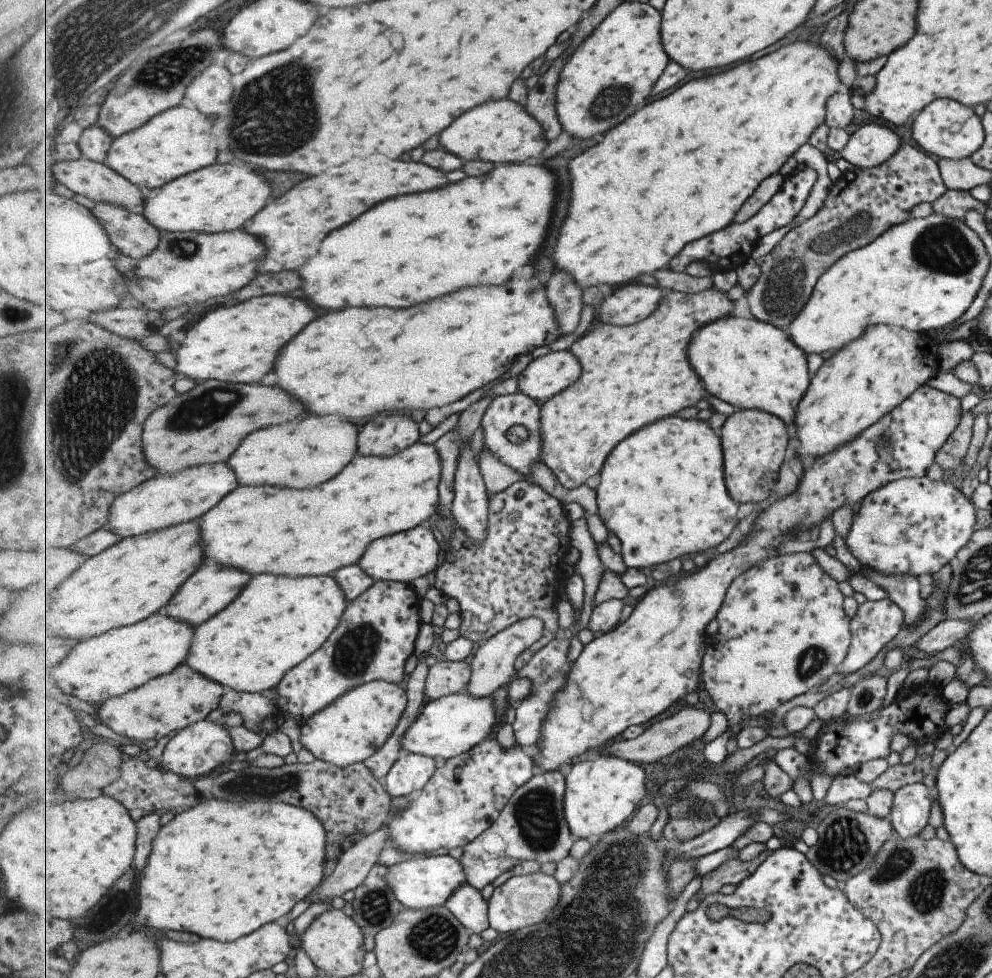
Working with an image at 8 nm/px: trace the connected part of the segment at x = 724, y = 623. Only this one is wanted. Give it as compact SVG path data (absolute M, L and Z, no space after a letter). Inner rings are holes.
M810 552L777 555L775 558L761 562L759 566L755 566L754 569L748 570L745 574L741 574L739 578L733 581L727 591L726 602L719 611L717 622L721 624L721 628L715 636L708 636L707 654L703 659L704 689L708 692L717 709L726 716L729 723L728 728L733 731L734 735L737 735L743 728L741 725L743 720L753 718L753 716L763 716L763 714L769 714L769 712L773 713L785 702L789 702L808 690L823 685L827 678L833 676L841 668L850 648L850 618L843 612L843 596L837 590L835 580L819 566Z

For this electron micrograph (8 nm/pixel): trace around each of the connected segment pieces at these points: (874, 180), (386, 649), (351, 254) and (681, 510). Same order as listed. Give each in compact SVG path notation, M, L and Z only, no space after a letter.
M900 144L899 150L880 164L871 168L857 168L841 173L831 185L823 206L813 216L803 221L802 225L789 231L785 237L761 260L762 273L755 286L746 292L751 314L759 320L778 326L787 332L795 318L803 312L803 306L809 301L814 285L822 274L852 250L861 248L872 239L883 234L889 226L905 222L909 218L909 210L921 202L932 203L946 191L941 180L937 162L917 150L911 144Z
M379 580L375 581L375 584L366 593L350 601L346 613L342 616L342 621L326 644L291 669L286 677L279 682L279 686L275 688L279 693L277 702L279 713L288 715L294 721L299 721L298 724L301 726L357 686L378 680L386 680L391 684L401 682L405 676L405 664L407 664L409 656L414 655L415 644L417 644L423 625L421 599L410 583Z
M511 163L509 165L496 166L493 172L483 174L483 176L465 177L457 184L433 190L433 192L421 192L421 194L409 194L409 196L399 196L399 198L391 198L379 206L375 206L373 210L369 210L367 214L359 216L355 222L335 230L335 234L329 234L323 240L323 246L319 248L319 254L315 254L315 258L311 258L309 264L299 268L299 274L303 276L303 290L305 296L319 306L321 310L345 310L351 306L357 308L377 308L377 306L389 306L389 308L411 308L417 304L423 304L427 300L435 300L439 296L447 296L451 292L457 292L461 288L469 288L469 286L491 286L491 284L503 284L511 278L511 274L525 266L527 262L531 262L531 258L537 254L539 246L545 240L547 234L547 226L551 220L551 212L553 212L553 202L555 202L555 176L553 172L549 172L545 163L539 166L525 165L519 163Z
M671 416L637 430L621 442L599 474L596 495L603 523L621 542L626 568L647 568L695 552L707 552L725 542L741 519L740 505L725 484L726 458L717 432L707 421Z

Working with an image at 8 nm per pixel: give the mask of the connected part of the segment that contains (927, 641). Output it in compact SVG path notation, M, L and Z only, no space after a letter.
M943 619L923 634L912 646L925 654L935 654L949 646L957 645L969 634L973 621Z

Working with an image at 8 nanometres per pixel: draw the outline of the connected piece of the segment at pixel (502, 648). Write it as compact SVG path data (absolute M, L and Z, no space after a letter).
M531 617L526 621L516 622L507 630L503 630L502 633L495 634L495 637L481 643L470 662L474 673L467 692L477 696L477 698L483 698L493 696L503 686L509 687L518 676L519 670L516 661L527 648L533 646L543 636L543 630L545 630L545 622L537 617Z

